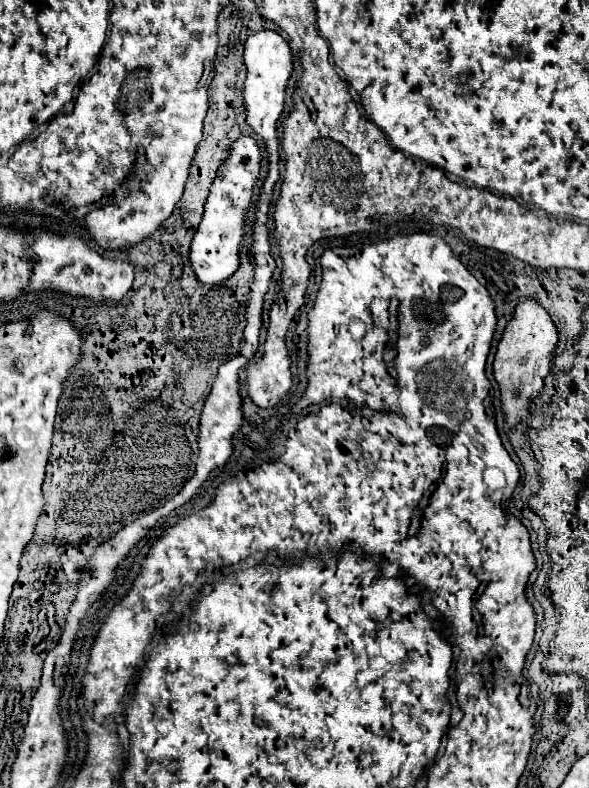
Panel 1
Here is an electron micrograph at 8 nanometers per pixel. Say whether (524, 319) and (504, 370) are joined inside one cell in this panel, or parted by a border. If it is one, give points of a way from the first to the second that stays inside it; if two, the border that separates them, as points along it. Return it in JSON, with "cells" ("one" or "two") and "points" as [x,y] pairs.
{"cells":"one","points":[[505,369]]}

